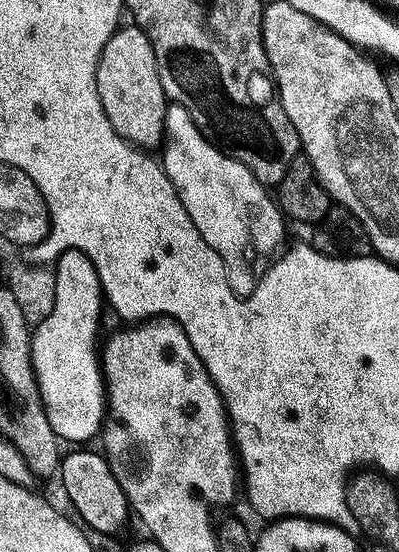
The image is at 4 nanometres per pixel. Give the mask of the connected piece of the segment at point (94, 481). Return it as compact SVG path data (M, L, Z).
M98 451L68 453L62 459L60 478L66 496L80 516L78 519L92 533L109 536L119 533L126 526L128 518L131 518L131 507L104 455Z

